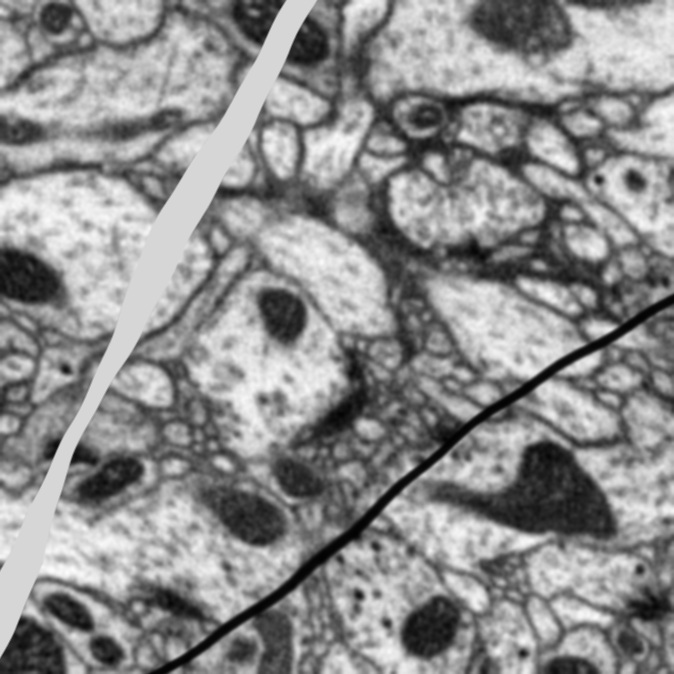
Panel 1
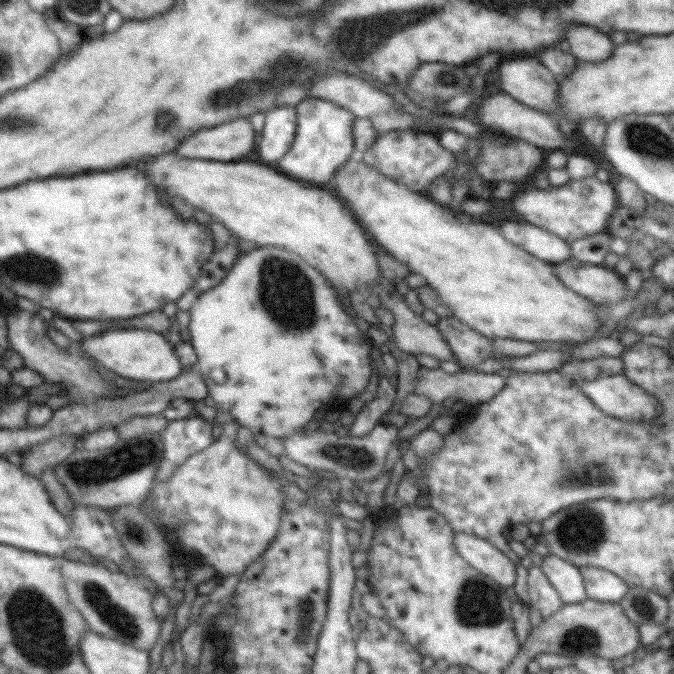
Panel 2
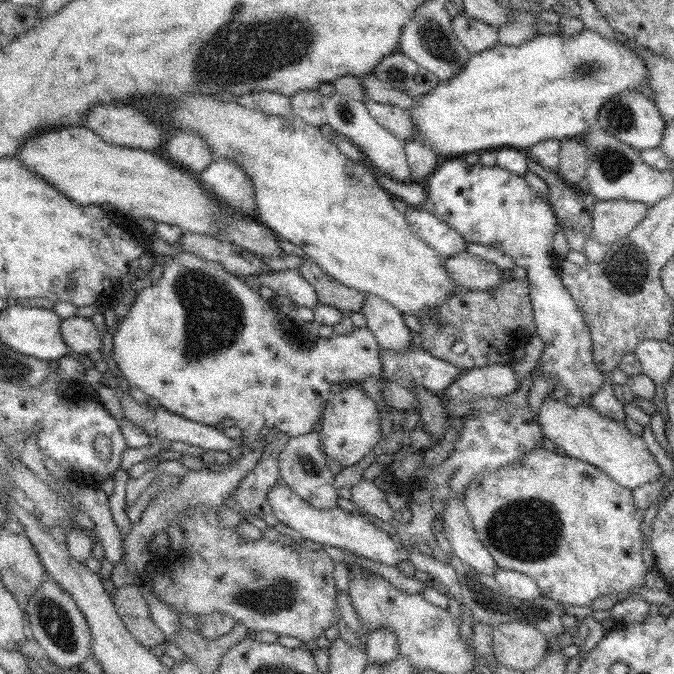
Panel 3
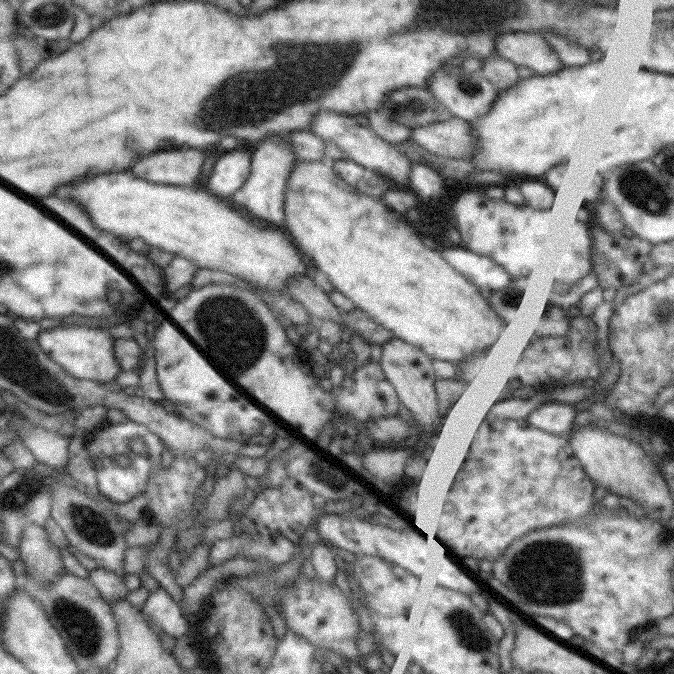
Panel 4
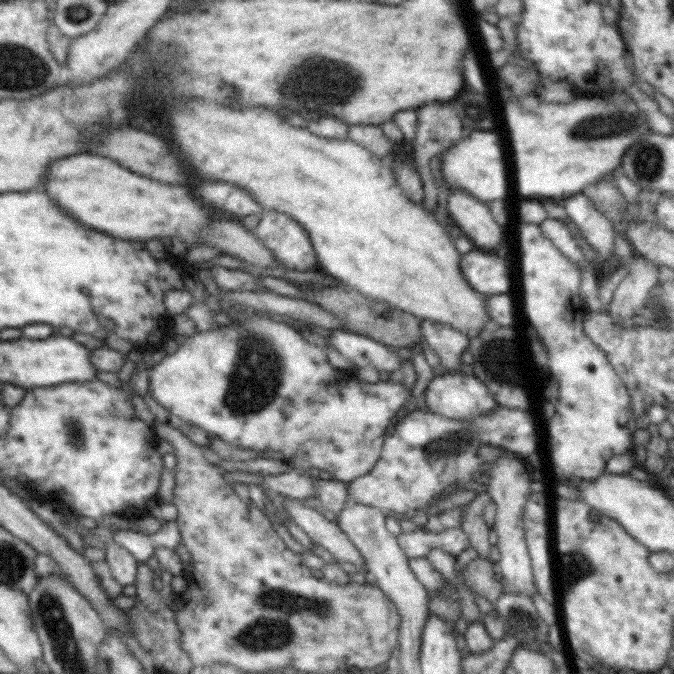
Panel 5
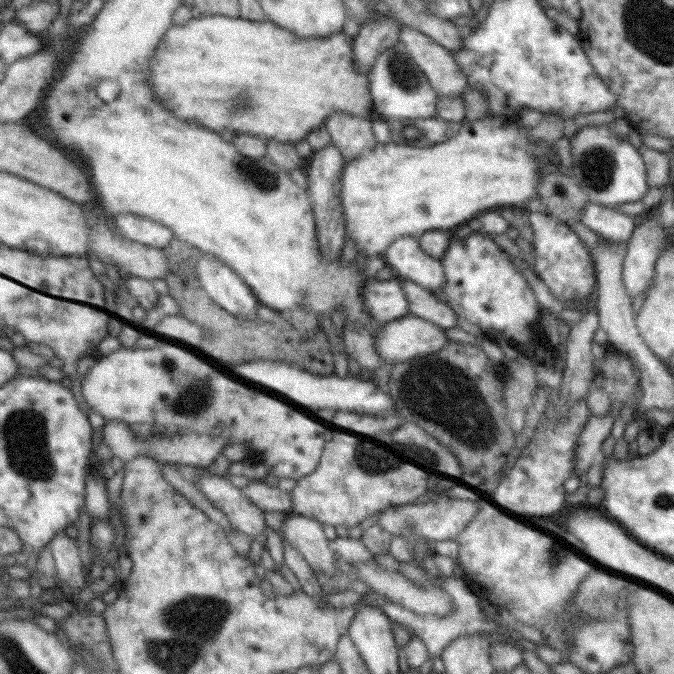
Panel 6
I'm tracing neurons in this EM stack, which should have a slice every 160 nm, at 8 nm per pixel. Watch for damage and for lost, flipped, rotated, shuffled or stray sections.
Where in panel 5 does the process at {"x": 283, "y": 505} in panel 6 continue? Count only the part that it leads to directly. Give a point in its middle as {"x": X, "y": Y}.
{"x": 295, "y": 485}

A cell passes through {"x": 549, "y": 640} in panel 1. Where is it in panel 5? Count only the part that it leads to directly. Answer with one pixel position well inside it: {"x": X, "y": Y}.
{"x": 510, "y": 480}

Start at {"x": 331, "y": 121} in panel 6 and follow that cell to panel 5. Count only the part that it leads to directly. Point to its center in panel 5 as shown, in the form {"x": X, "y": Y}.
{"x": 438, "y": 127}

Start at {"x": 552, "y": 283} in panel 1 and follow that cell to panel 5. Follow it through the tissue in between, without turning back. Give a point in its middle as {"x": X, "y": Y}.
{"x": 487, "y": 273}

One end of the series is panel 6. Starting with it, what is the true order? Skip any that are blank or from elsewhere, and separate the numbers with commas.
6, 5, 3, 4, 2, 1

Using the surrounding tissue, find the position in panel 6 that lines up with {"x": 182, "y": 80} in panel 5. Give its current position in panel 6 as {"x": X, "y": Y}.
{"x": 119, "y": 104}

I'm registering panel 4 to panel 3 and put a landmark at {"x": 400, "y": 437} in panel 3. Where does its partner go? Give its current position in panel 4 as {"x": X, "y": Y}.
{"x": 413, "y": 475}

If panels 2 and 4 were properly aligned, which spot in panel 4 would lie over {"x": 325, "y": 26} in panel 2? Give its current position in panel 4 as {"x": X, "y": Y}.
{"x": 288, "y": 52}

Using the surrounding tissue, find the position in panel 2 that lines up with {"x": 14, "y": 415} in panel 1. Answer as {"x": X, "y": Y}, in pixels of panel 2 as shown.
{"x": 50, "y": 404}

